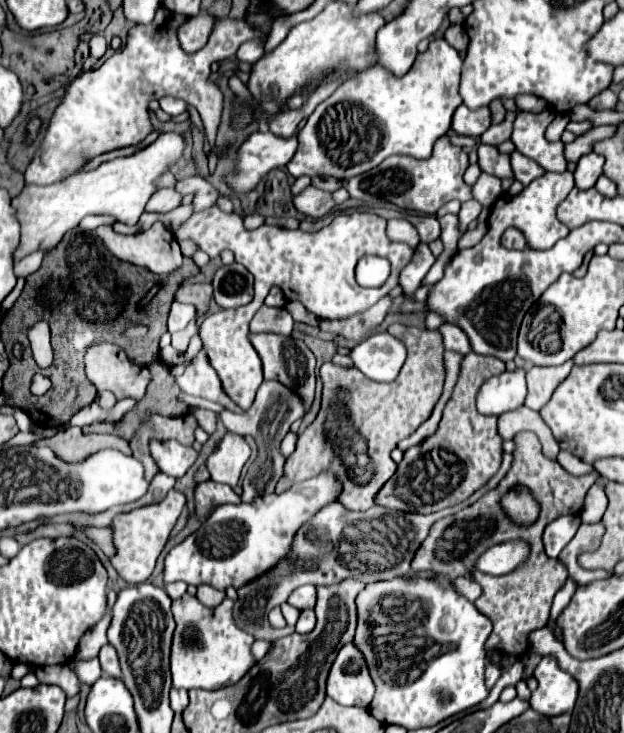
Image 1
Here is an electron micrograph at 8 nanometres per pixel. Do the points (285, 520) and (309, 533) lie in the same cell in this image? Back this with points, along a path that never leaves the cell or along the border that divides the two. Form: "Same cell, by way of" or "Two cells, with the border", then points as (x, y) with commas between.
Two cells, with the border (266, 572), (273, 568), (281, 560), (281, 557), (287, 555), (290, 551), (296, 532), (316, 512), (321, 511), (326, 504), (337, 501)

